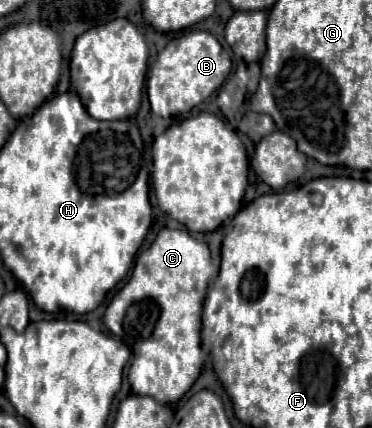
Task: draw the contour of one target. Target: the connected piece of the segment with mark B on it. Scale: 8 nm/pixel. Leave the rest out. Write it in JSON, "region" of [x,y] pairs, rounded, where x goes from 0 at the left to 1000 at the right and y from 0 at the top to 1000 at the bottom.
{"region":[[[548,70],[505,75],[484,89],[452,98],[452,107],[425,126],[409,164],[398,168],[398,229],[409,243],[409,262],[446,276],[446,243],[452,266],[478,271],[511,262],[543,234],[554,234],[575,210],[597,201],[621,168],[624,147],[613,121],[591,107],[591,98]]]}

